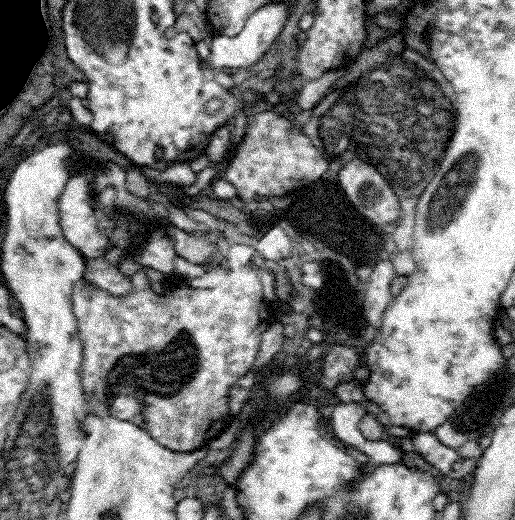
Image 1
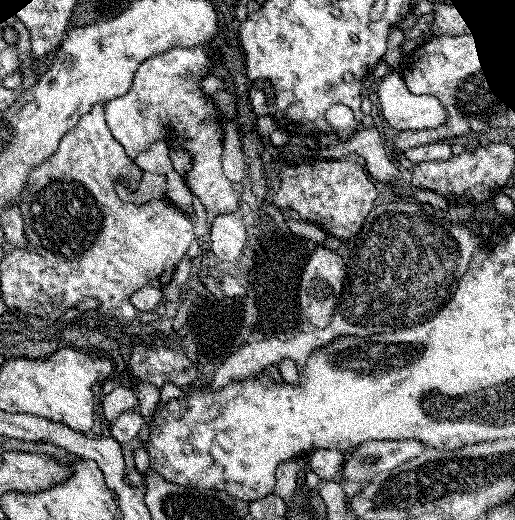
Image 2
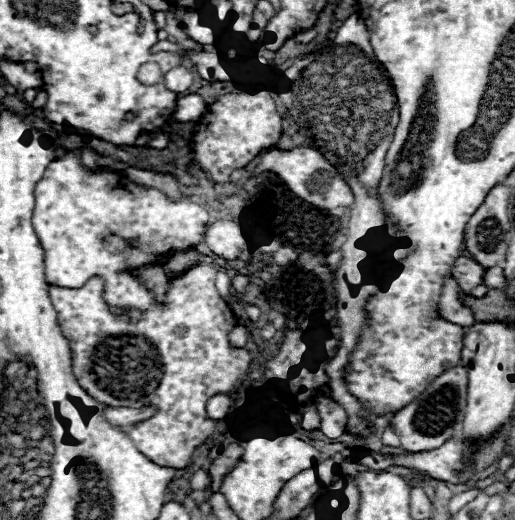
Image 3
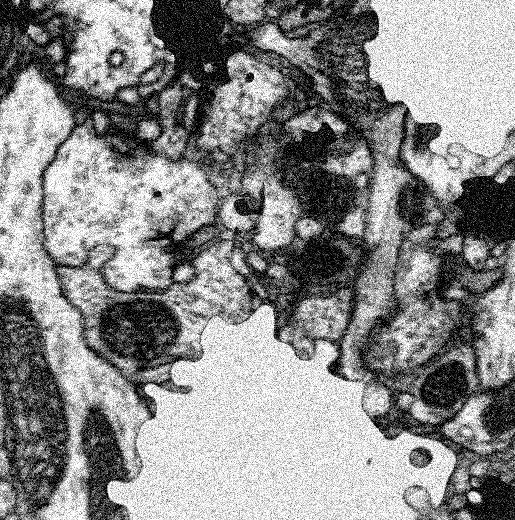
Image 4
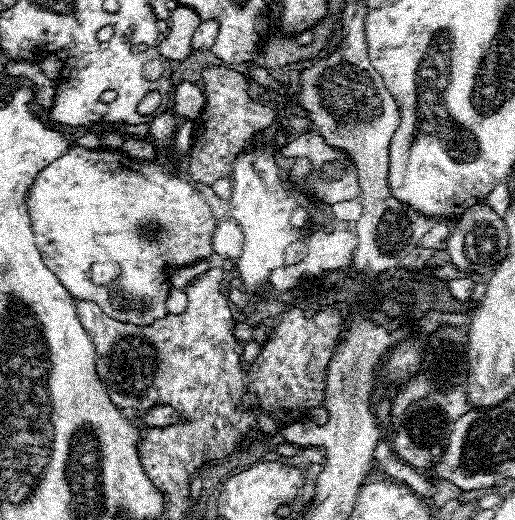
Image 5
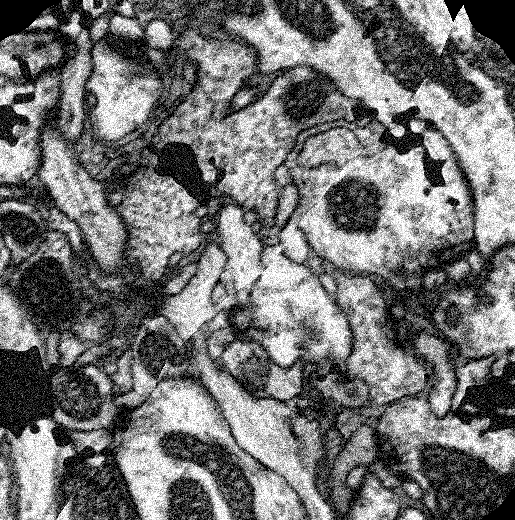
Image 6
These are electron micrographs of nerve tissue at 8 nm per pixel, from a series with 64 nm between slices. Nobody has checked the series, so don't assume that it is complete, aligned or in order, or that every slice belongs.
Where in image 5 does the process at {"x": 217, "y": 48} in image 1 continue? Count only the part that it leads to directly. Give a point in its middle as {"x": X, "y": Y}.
{"x": 204, "y": 36}

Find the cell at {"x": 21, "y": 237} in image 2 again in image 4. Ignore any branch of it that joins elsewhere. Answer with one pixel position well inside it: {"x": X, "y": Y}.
{"x": 158, "y": 376}

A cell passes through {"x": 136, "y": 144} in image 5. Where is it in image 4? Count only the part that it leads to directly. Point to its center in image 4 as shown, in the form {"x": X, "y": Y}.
{"x": 150, "y": 127}

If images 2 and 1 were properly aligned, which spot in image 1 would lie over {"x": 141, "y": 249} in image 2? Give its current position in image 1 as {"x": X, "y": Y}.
{"x": 231, "y": 319}

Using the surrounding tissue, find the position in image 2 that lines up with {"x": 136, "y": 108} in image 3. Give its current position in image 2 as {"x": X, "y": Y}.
{"x": 294, "y": 94}

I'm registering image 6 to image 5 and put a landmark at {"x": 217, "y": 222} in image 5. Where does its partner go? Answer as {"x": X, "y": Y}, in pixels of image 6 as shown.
{"x": 312, "y": 250}

